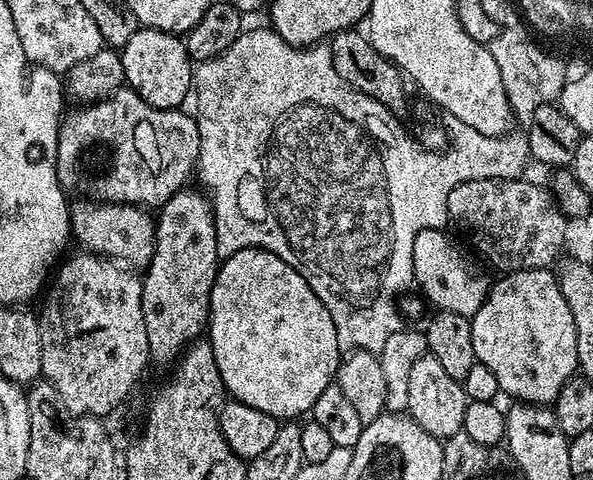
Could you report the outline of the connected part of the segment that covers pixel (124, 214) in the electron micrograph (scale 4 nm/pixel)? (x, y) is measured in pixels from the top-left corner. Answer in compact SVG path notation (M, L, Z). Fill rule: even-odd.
M121 201L96 202L98 203L73 204L70 212L70 230L73 238L78 238L86 246L83 248L87 252L103 257L117 257L130 265L148 264L154 253L155 216L138 205Z

